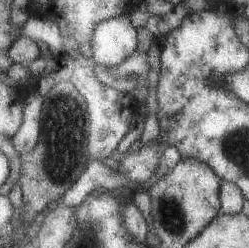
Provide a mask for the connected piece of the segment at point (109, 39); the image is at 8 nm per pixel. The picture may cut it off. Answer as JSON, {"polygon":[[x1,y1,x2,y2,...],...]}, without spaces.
{"polygon":[[119,16,101,22,95,34,93,53,98,64,121,66,139,50,139,30,131,16]]}

